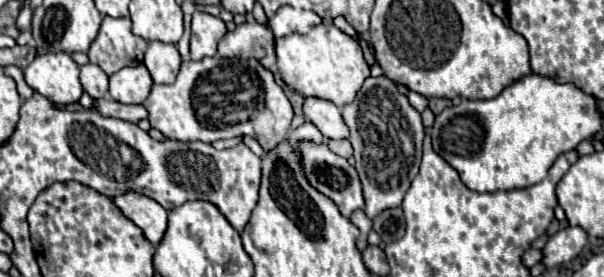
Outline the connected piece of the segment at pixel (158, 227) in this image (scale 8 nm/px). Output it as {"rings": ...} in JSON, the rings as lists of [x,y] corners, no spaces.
{"rings":[[[124,193],[114,199],[116,207],[134,223],[142,229],[144,237],[158,247],[164,239],[166,227],[168,227],[168,213],[162,205],[158,205],[154,199],[144,197],[140,193]]]}

